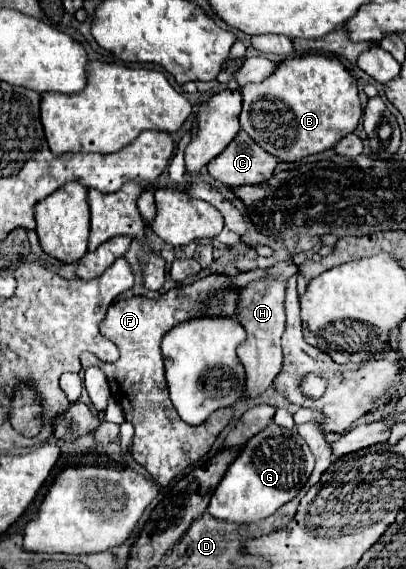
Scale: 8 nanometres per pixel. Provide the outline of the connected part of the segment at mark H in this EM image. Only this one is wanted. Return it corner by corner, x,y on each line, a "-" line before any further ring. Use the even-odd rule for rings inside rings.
260,279
242,287
242,297
238,301
238,321
244,325
248,339
238,347
238,357
248,375
248,395
260,395
280,373
282,369
282,351
280,351
280,337
284,333
284,289
286,281
276,279

